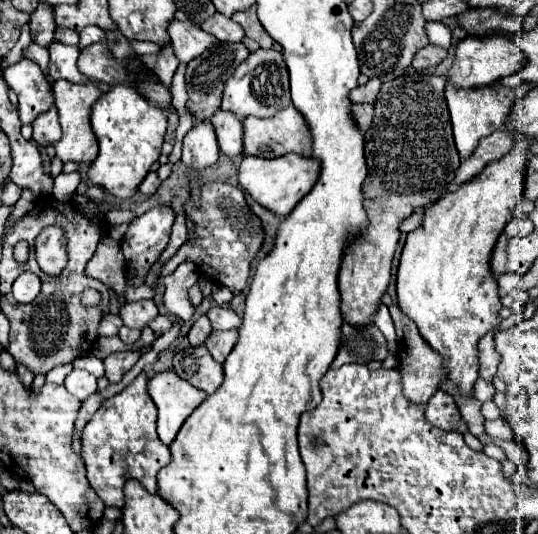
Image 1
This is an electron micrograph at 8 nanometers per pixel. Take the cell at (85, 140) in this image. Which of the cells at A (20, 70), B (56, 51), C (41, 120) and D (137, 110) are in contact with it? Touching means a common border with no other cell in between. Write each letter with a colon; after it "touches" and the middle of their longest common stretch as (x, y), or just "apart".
A: touches (53, 94)
B: touches (81, 83)
C: touches (58, 122)
D: touches (93, 130)

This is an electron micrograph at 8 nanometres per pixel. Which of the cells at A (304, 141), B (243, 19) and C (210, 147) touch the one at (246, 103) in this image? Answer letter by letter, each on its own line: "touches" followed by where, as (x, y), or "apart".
A: touches (266, 117)
B: touches (270, 48)
C: apart

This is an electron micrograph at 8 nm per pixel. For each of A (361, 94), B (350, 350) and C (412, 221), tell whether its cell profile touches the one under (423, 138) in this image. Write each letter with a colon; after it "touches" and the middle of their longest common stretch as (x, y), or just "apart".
A: touches (378, 93)
B: touches (357, 326)
C: touches (403, 221)

